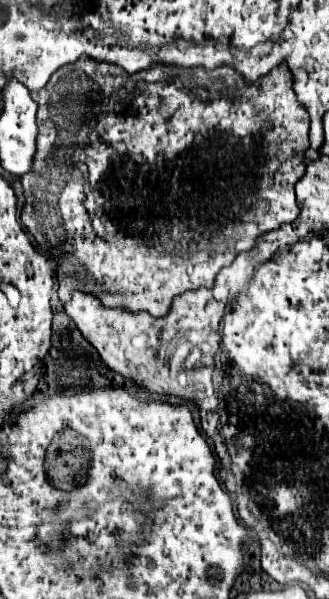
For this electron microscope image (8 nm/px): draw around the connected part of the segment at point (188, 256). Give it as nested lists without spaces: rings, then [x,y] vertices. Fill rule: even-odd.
[[[83,56],[79,62],[57,70],[51,76],[51,82],[47,82],[39,94],[31,96],[39,104],[39,138],[33,172],[21,176],[27,198],[23,222],[53,260],[61,264],[65,258],[71,258],[71,276],[57,276],[61,302],[71,298],[71,290],[81,290],[85,294],[95,294],[111,308],[125,308],[131,312],[143,310],[151,316],[165,316],[175,296],[197,290],[199,286],[213,286],[213,280],[223,266],[229,266],[239,252],[249,250],[257,236],[269,232],[269,224],[255,220],[257,210],[267,210],[271,206],[269,222],[273,230],[279,224],[293,222],[299,214],[293,186],[303,176],[305,164],[301,164],[301,150],[287,148],[287,142],[295,146],[295,142],[307,140],[309,122],[307,110],[299,106],[295,92],[291,90],[291,72],[287,66],[279,66],[279,70],[267,74],[263,82],[247,86],[231,68],[203,70],[151,66],[149,70],[131,76],[119,66],[99,64]],[[47,94],[63,94],[65,102],[67,98],[83,98],[83,102],[87,102],[83,114],[79,114],[79,106],[75,106],[75,114],[71,114],[71,122],[79,122],[79,130],[73,130],[73,126],[67,130],[67,126],[59,126],[59,118],[51,118]],[[83,118],[87,118],[87,126],[91,126],[87,150],[83,150],[87,190],[83,182],[83,194],[77,196],[69,192],[73,192],[73,188],[79,190],[71,180],[73,170],[77,170],[73,158],[77,146],[81,146]],[[87,214],[91,214],[99,238],[111,240],[125,250],[117,254],[111,250],[95,250],[93,226],[87,226]]]

